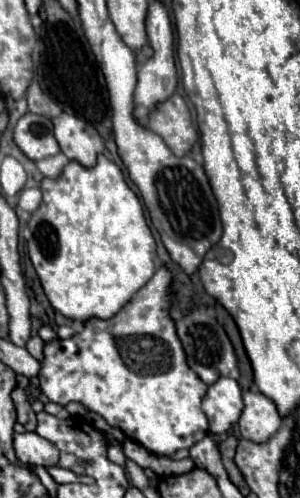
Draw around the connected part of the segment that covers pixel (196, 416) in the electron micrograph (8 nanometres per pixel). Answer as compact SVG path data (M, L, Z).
M160 265L152 279L110 319L88 319L80 333L68 339L44 343L42 369L38 373L42 393L58 405L72 401L102 415L108 425L122 429L126 439L132 439L156 455L172 455L178 449L190 449L204 433L208 433L208 419L200 407L208 385L188 367L186 353L176 335L176 325L170 317L170 283L174 273Z

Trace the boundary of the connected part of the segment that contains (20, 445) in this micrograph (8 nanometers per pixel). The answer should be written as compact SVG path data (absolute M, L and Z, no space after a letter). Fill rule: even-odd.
M14 433L14 451L20 463L24 465L56 465L56 447L50 441L44 441L38 433Z

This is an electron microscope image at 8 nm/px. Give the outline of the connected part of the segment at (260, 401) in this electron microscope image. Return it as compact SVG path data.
M260 391L244 393L244 409L238 421L240 435L250 441L266 441L280 427L280 413L272 399Z

